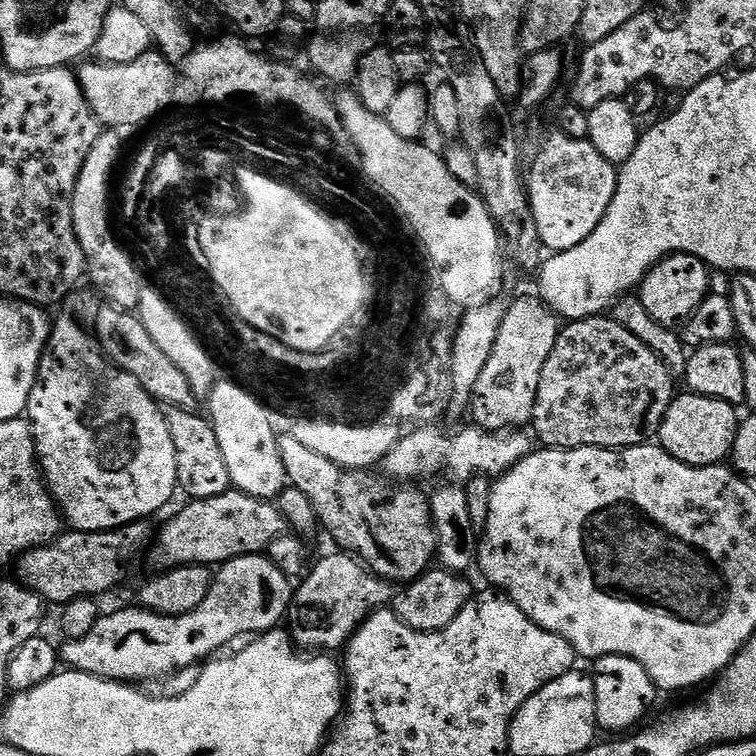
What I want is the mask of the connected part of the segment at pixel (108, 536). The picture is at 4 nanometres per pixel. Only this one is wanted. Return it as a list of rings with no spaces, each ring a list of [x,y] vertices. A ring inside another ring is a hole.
[[[136,520],[109,532],[65,531],[49,544],[32,548],[19,557],[14,564],[15,579],[43,596],[49,605],[63,606],[83,596],[100,598],[119,580],[126,579],[135,564],[146,560],[154,543],[154,528],[150,525],[148,520]]]

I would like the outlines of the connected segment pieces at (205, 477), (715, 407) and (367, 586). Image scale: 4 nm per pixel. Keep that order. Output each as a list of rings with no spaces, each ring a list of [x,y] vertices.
[[[172,410],[167,413],[170,438],[174,438],[176,451],[176,482],[181,493],[185,492],[192,500],[218,498],[218,494],[232,488],[230,470],[226,468],[226,457],[222,454],[222,446],[218,446],[218,434],[214,434],[214,426],[207,415],[196,410]]]
[[[691,390],[685,393],[685,396],[677,395],[666,412],[666,418],[660,427],[659,447],[695,468],[724,464],[731,457],[742,423],[741,417],[736,417],[737,405],[718,398],[699,396]]]
[[[343,550],[322,557],[317,564],[315,561],[295,589],[286,617],[292,643],[305,654],[339,653],[375,612],[393,603],[392,588],[389,581],[381,580],[363,560],[357,560]]]

